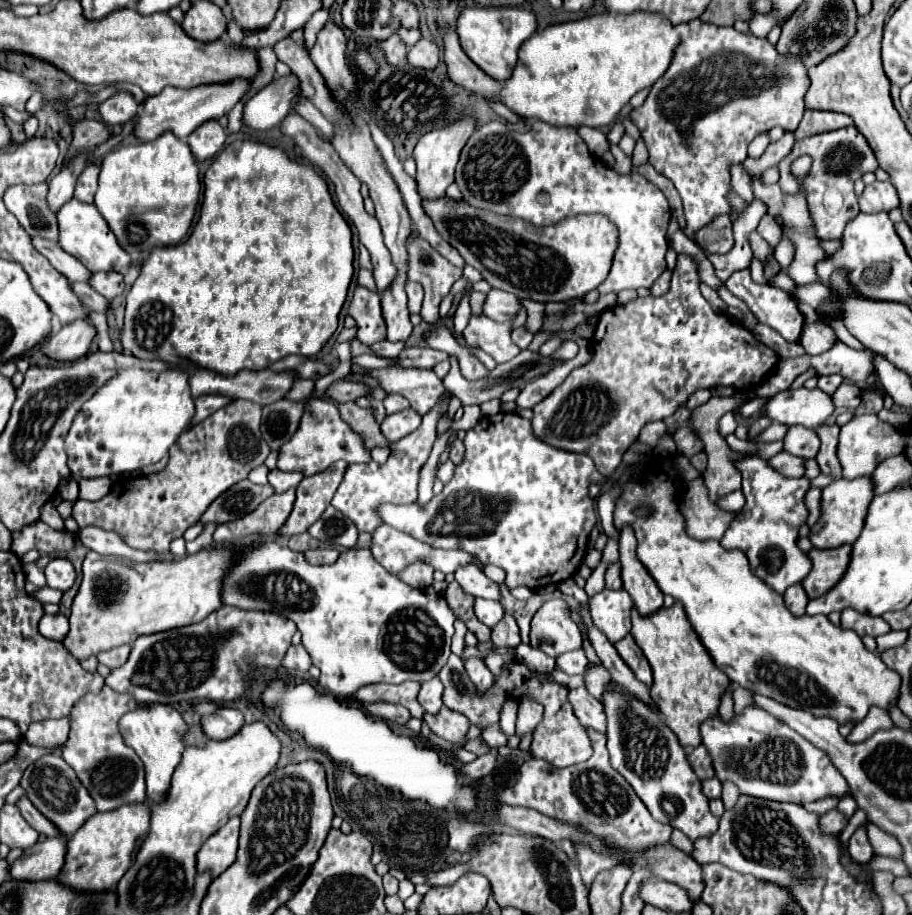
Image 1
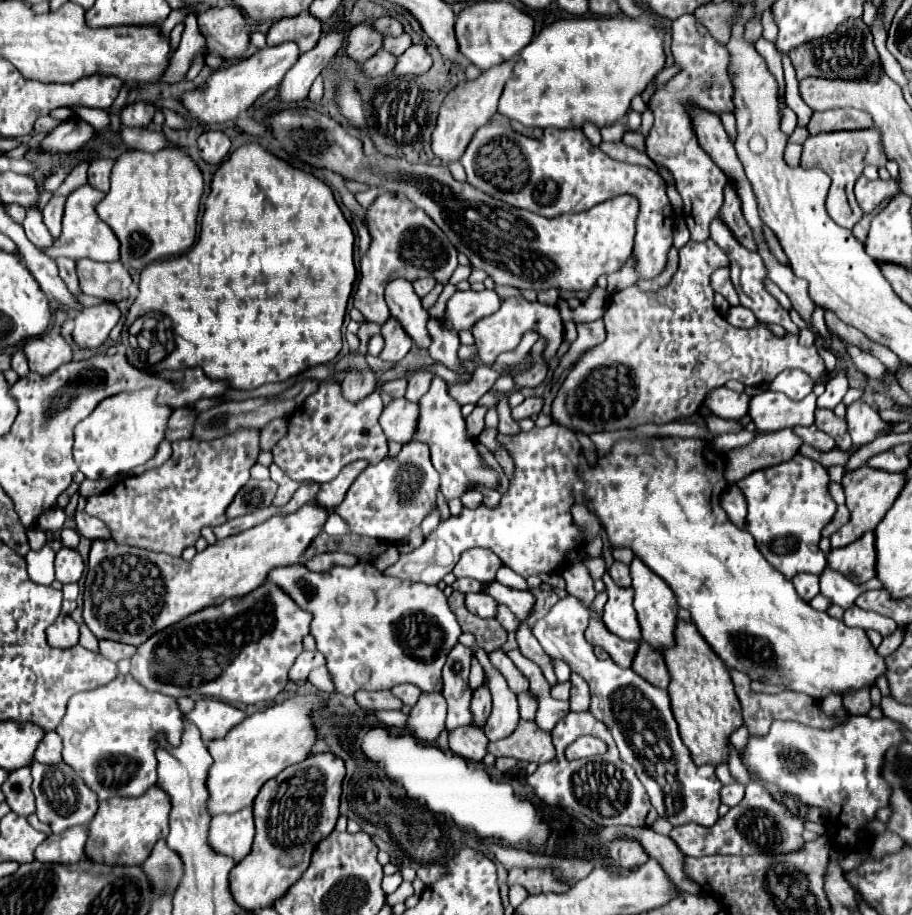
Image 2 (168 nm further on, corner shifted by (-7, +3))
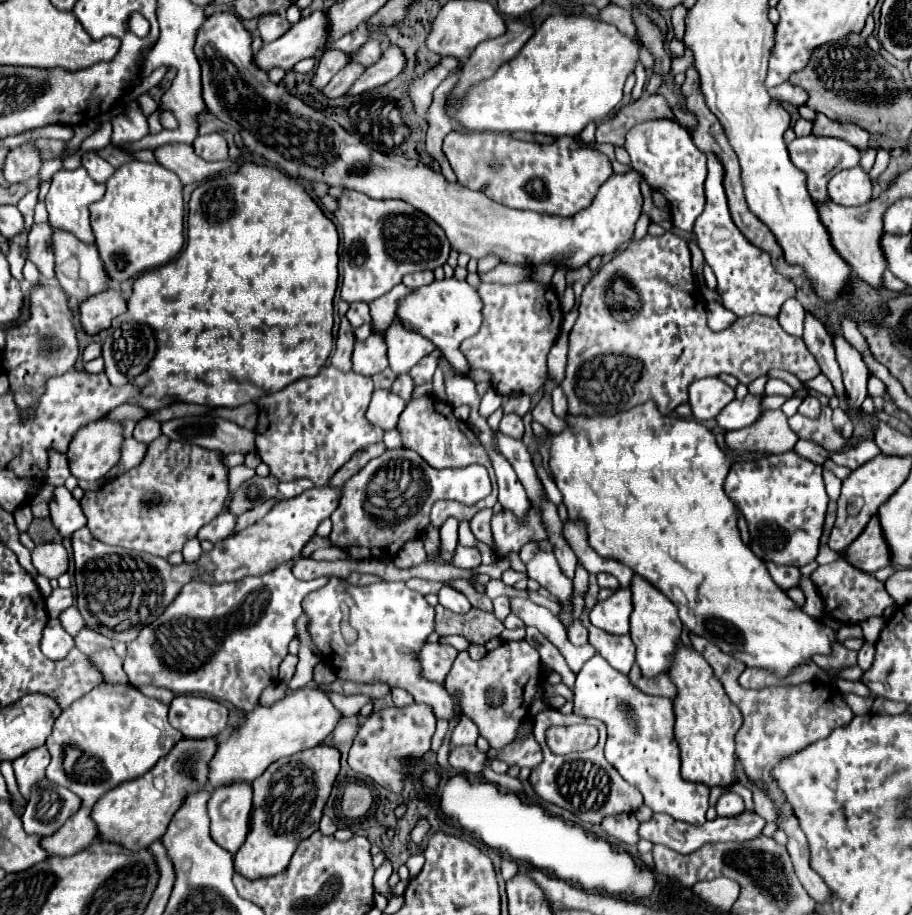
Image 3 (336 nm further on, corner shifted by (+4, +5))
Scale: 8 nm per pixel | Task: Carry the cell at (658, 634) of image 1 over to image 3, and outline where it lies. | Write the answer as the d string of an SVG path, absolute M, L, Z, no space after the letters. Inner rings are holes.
M682 643L676 645L668 675L678 689L672 705L676 713L674 735L682 755L682 777L688 781L700 781L708 787L726 787L734 783L734 735L742 725L740 709L728 699L722 683L716 681L712 667L692 647Z

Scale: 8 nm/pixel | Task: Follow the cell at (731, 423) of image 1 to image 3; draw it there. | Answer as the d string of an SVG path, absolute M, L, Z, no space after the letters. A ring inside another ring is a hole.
M718 377L698 379L690 387L690 407L698 421L716 419L720 411L734 399L734 389Z

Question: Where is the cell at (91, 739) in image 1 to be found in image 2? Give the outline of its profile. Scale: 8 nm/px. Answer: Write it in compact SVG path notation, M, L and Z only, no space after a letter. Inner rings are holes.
M119 675L111 683L75 695L69 705L63 721L55 733L63 739L63 761L87 783L91 791L97 793L99 801L111 797L137 797L143 795L149 787L157 783L157 733L163 731L163 725L169 725L169 731L175 731L175 739L167 739L171 745L179 745L183 733L183 719L175 699L147 691L131 675Z

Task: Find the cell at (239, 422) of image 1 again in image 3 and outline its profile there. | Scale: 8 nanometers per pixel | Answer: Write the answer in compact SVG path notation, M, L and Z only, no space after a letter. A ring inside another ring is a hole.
M160 435L148 445L146 459L140 467L108 481L98 491L86 491L80 505L88 519L88 529L92 535L106 545L118 545L134 551L152 553L158 557L168 557L174 551L182 551L184 543L196 537L198 529L208 521L216 519L228 499L228 467L224 463L224 453L208 451L196 445L184 445Z

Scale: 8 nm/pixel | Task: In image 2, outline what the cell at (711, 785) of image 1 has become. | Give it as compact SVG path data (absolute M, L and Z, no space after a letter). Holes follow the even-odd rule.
M739 783L725 785L725 787L721 789L721 801L723 801L725 805L729 805L729 807L739 805L741 799L743 799L743 795L745 795L745 787L739 785Z

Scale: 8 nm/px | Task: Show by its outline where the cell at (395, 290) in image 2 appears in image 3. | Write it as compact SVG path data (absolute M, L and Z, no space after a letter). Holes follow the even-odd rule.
M396 319L386 329L386 343L388 343L390 369L396 375L408 373L422 357L436 351L436 345L430 345L426 337L420 337L420 333L404 329L404 325L400 325L400 321Z

